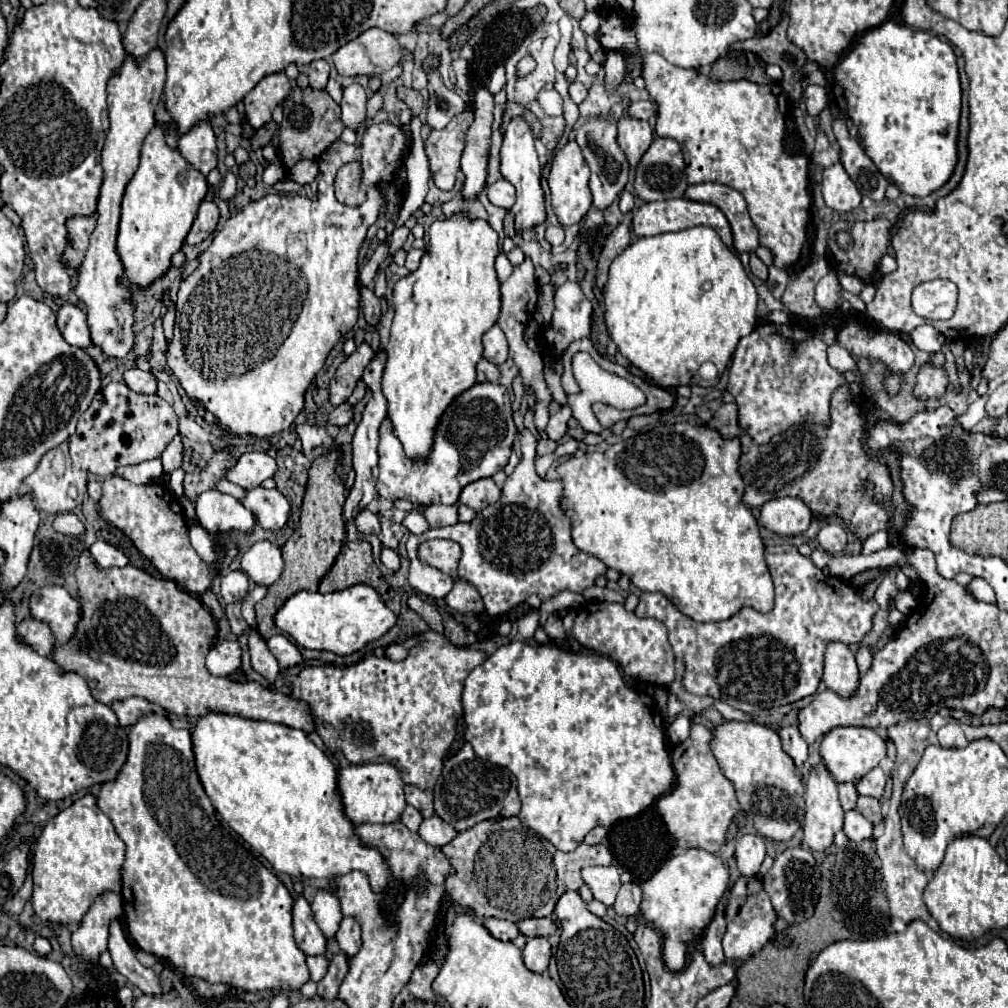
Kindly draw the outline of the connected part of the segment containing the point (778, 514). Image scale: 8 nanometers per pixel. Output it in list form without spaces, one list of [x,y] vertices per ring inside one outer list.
[[[793,497],[771,499],[761,507],[761,525],[779,535],[799,535],[809,529],[811,509]]]

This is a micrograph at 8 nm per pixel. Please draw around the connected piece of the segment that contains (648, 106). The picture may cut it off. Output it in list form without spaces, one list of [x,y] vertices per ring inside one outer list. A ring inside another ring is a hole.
[[[637,101],[637,103],[631,103],[627,109],[627,113],[637,119],[649,119],[655,111],[657,111],[657,105],[653,101]]]

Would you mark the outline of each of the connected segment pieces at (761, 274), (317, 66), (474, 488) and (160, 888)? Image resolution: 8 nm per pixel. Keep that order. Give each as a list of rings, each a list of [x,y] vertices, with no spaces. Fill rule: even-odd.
[[[751,253],[751,273],[753,273],[757,279],[767,281],[767,267],[763,265],[763,261],[761,261],[755,253]]]
[[[319,59],[319,61],[313,61],[309,65],[309,85],[313,89],[325,89],[327,85],[327,79],[329,79],[329,63]]]
[[[479,479],[461,491],[459,503],[467,505],[475,511],[481,511],[487,505],[495,503],[499,497],[501,497],[501,489],[493,483],[493,479]]]
[[[149,713],[141,717],[129,733],[129,753],[123,769],[119,771],[119,777],[115,781],[103,783],[99,797],[97,797],[99,809],[111,819],[115,833],[125,843],[125,863],[121,865],[121,879],[123,879],[123,911],[127,917],[127,929],[131,939],[139,945],[139,949],[161,957],[169,961],[177,971],[181,971],[185,977],[199,977],[207,983],[225,983],[231,987],[241,987],[245,991],[265,991],[265,989],[299,989],[305,981],[309,981],[309,969],[305,965],[305,953],[295,945],[293,939],[293,897],[287,891],[287,887],[275,877],[273,871],[269,871],[259,859],[253,857],[251,851],[247,851],[241,841],[229,839],[229,835],[223,831],[217,811],[211,805],[211,799],[207,797],[197,769],[195,769],[195,755],[191,745],[191,731],[189,729],[175,729],[167,717]]]

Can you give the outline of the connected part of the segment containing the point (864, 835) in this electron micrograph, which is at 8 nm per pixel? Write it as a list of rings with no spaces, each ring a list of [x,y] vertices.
[[[859,811],[845,813],[845,833],[851,841],[865,841],[873,835],[873,823],[867,821]]]

